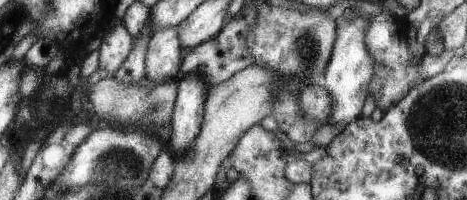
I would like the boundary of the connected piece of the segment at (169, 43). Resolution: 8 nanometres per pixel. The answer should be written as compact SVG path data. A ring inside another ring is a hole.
M169 26L150 35L145 52L144 81L161 84L179 70L183 48L177 38L177 28Z

